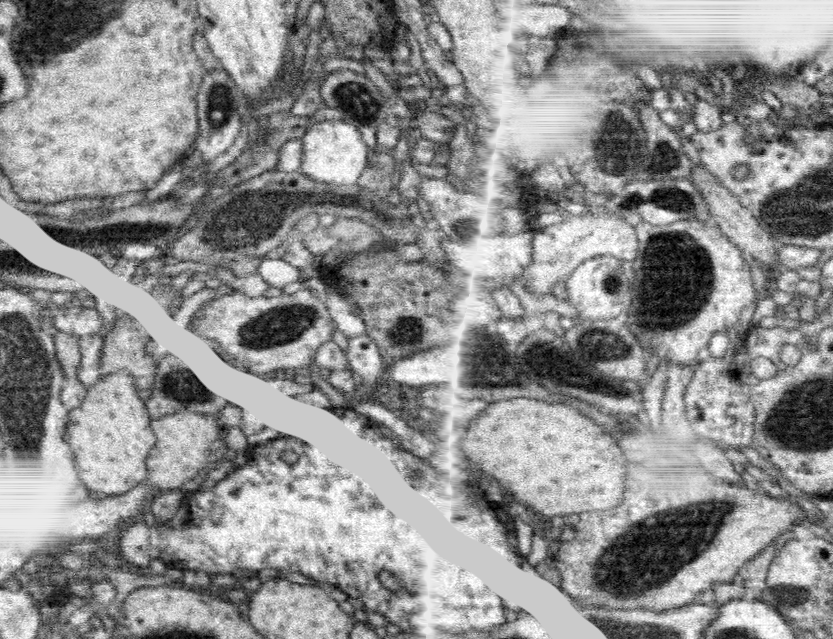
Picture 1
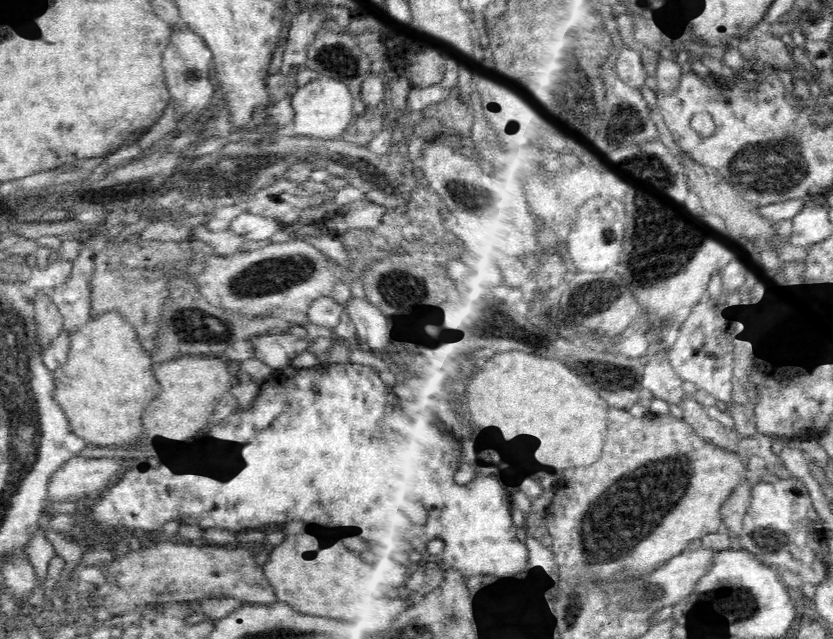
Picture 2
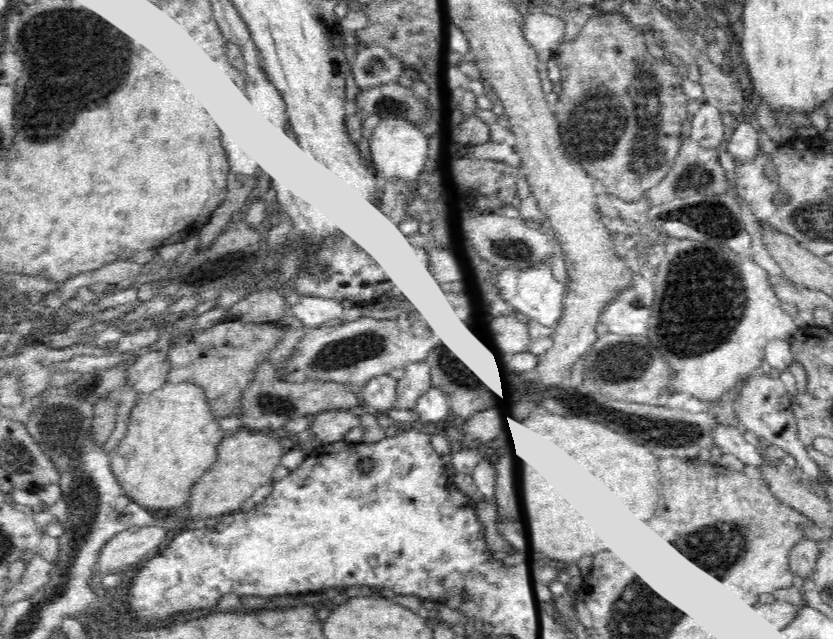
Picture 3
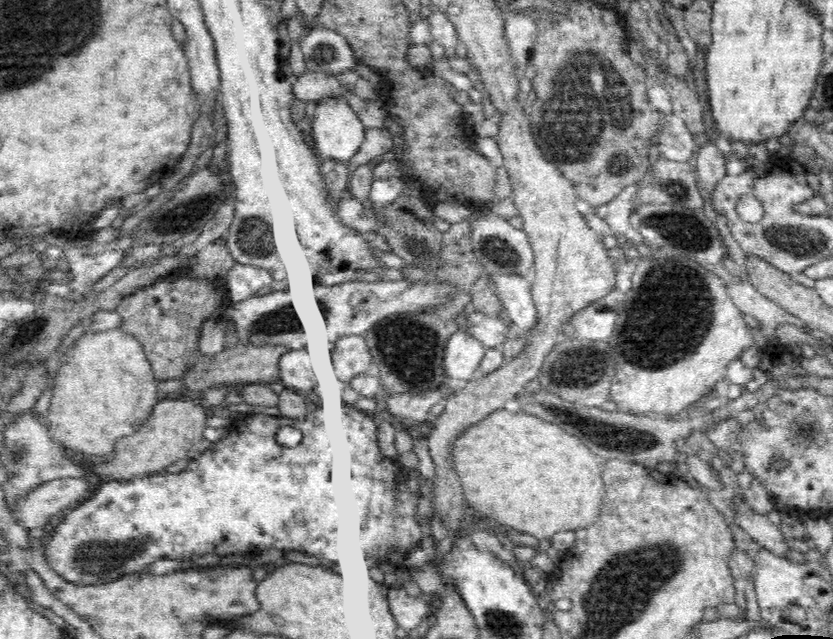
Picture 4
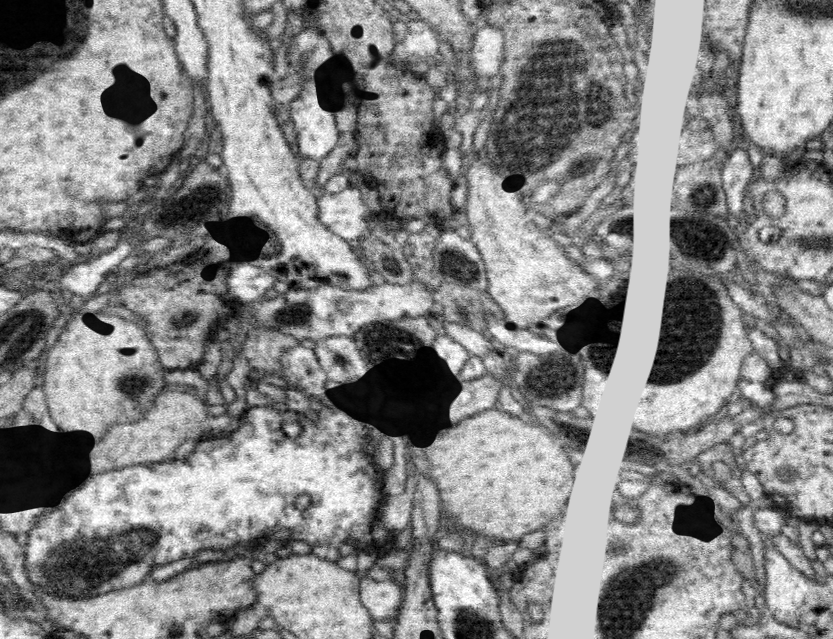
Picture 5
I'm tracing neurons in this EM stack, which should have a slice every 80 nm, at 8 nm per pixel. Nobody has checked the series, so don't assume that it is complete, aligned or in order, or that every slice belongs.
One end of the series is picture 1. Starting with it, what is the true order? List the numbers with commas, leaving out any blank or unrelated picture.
1, 2, 3, 4, 5

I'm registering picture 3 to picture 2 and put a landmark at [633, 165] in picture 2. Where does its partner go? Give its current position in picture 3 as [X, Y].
[694, 211]

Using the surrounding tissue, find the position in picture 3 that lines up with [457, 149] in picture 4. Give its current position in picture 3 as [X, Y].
[474, 155]

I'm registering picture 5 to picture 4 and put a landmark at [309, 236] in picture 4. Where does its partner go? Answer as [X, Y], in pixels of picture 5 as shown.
[286, 242]

